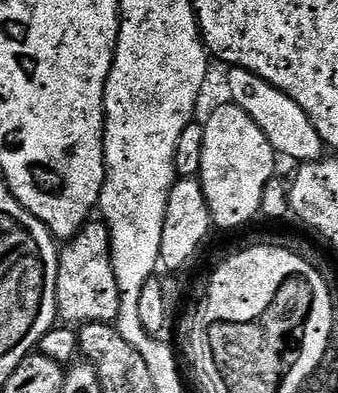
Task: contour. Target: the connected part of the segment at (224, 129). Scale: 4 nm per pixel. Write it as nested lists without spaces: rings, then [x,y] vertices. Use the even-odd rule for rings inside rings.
[[[226,104],[215,107],[203,125],[199,181],[207,196],[207,206],[218,231],[237,230],[261,214],[264,189],[278,173],[279,155],[271,148],[267,136],[263,136],[259,124],[255,124],[241,106]]]

